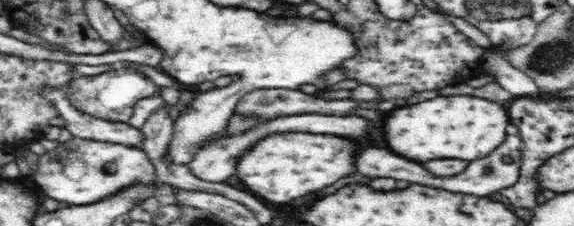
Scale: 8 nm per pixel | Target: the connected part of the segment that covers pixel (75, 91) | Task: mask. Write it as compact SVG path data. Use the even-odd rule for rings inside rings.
M124 63L124 66L116 64L108 67L108 71L100 71L98 75L76 75L66 94L70 104L82 113L110 122L126 123L132 117L132 111L136 103L150 95L164 95L164 87L140 67L140 63Z

